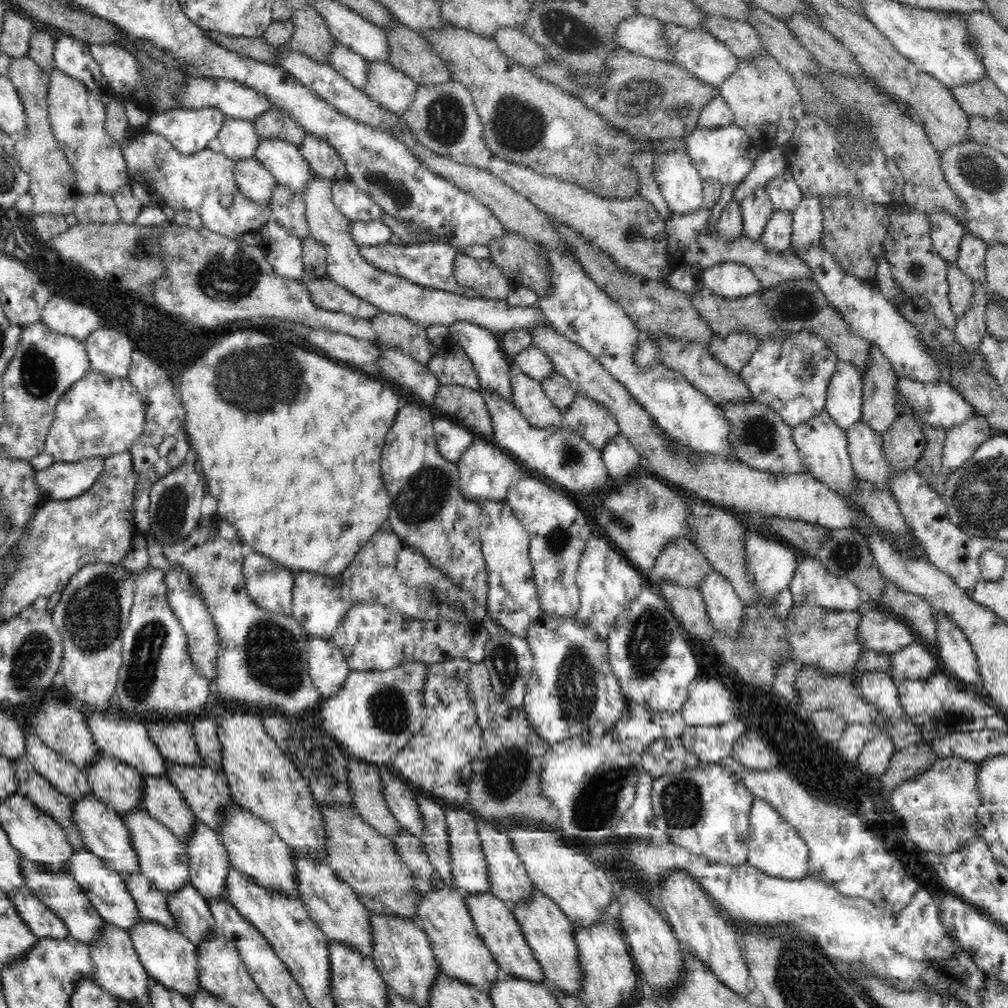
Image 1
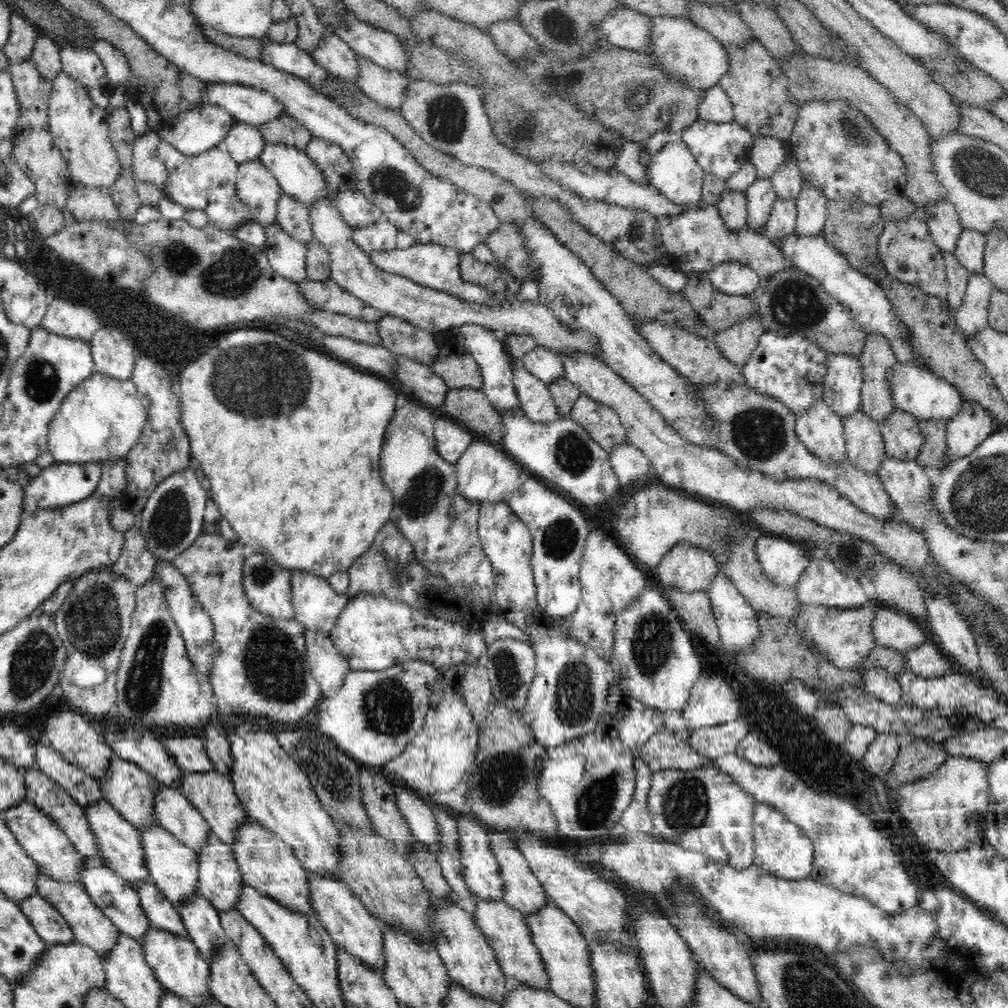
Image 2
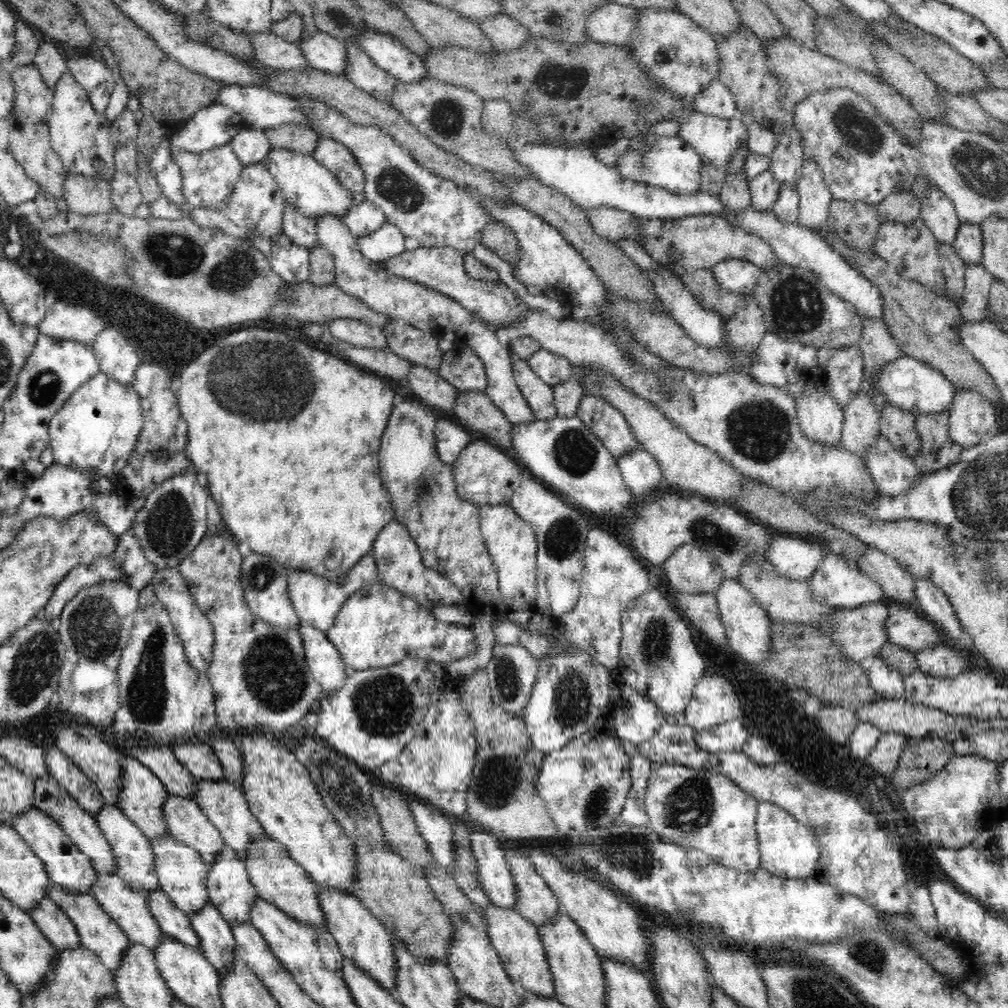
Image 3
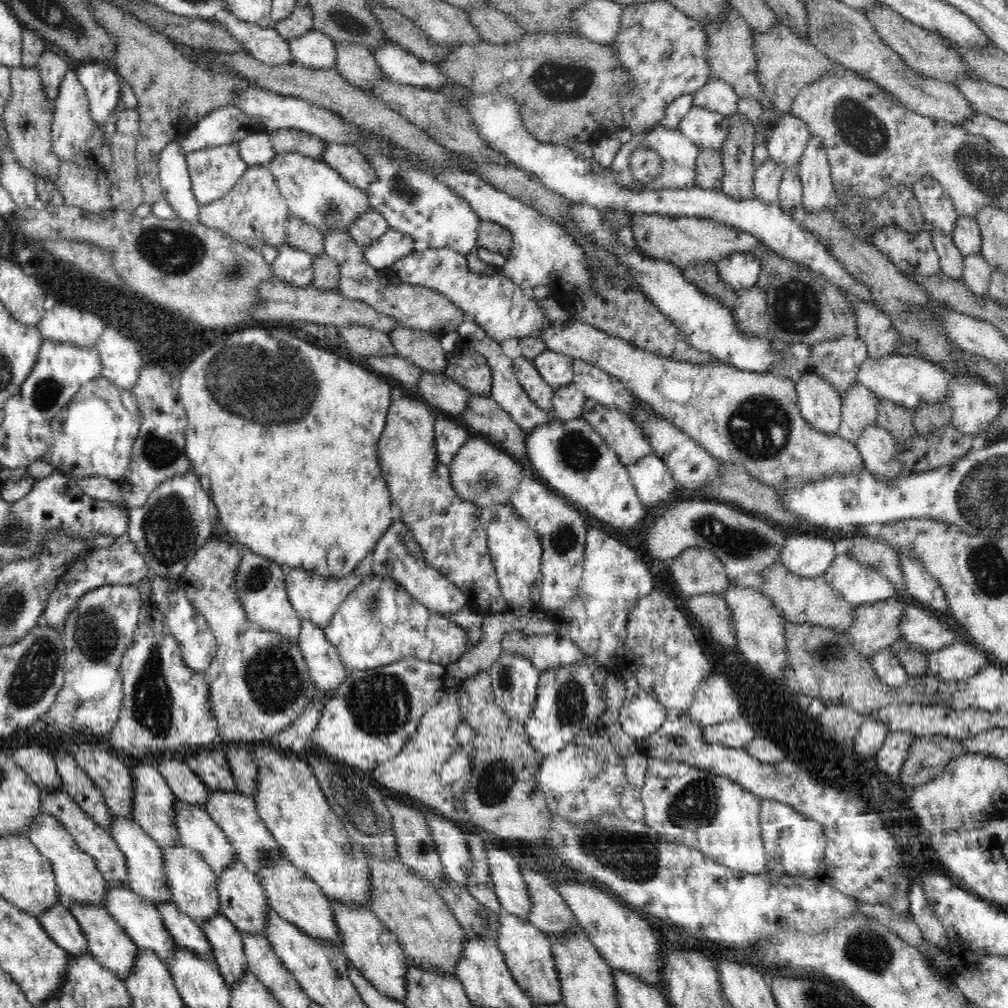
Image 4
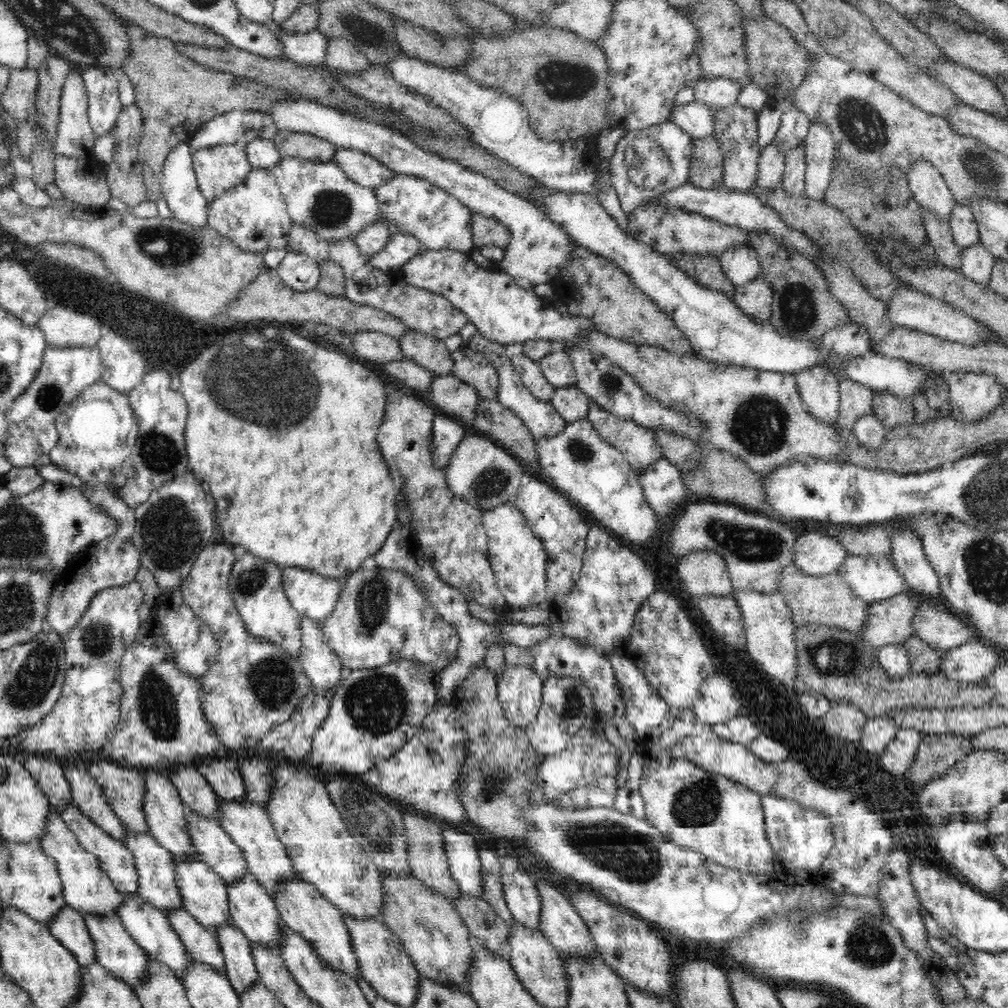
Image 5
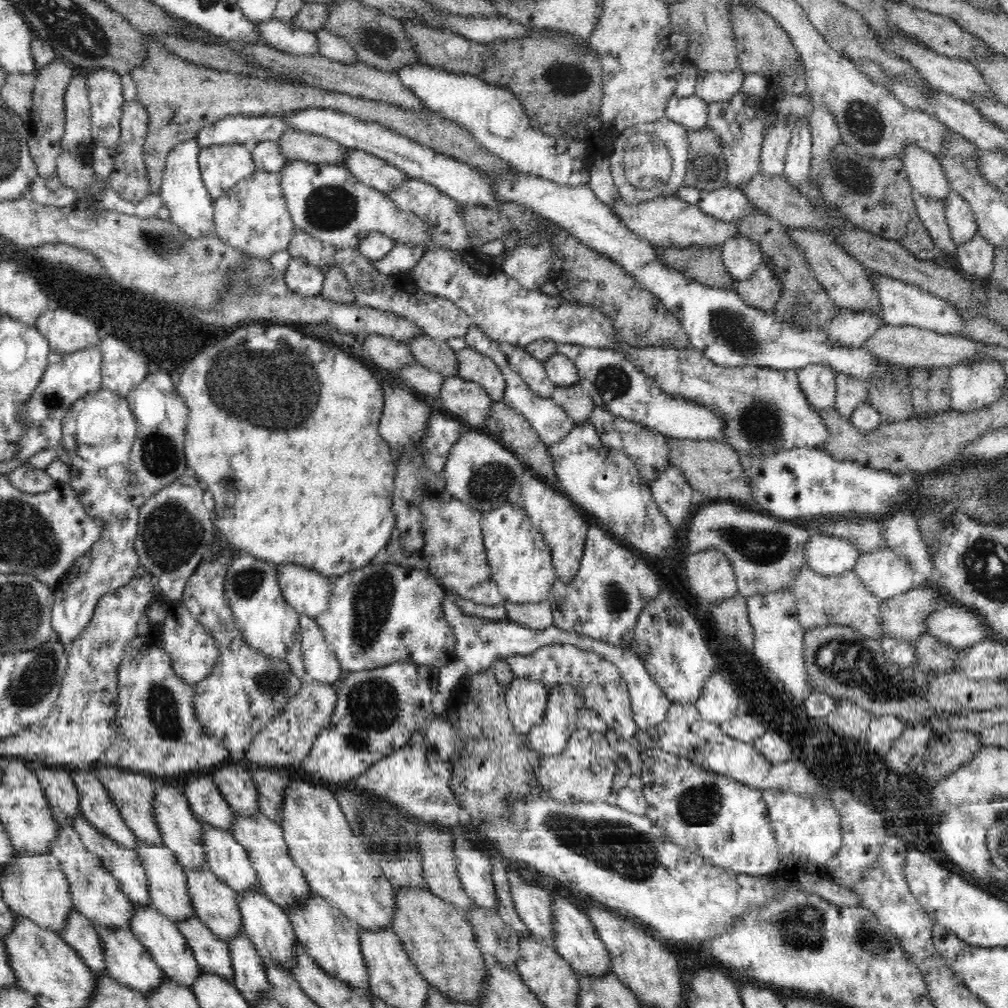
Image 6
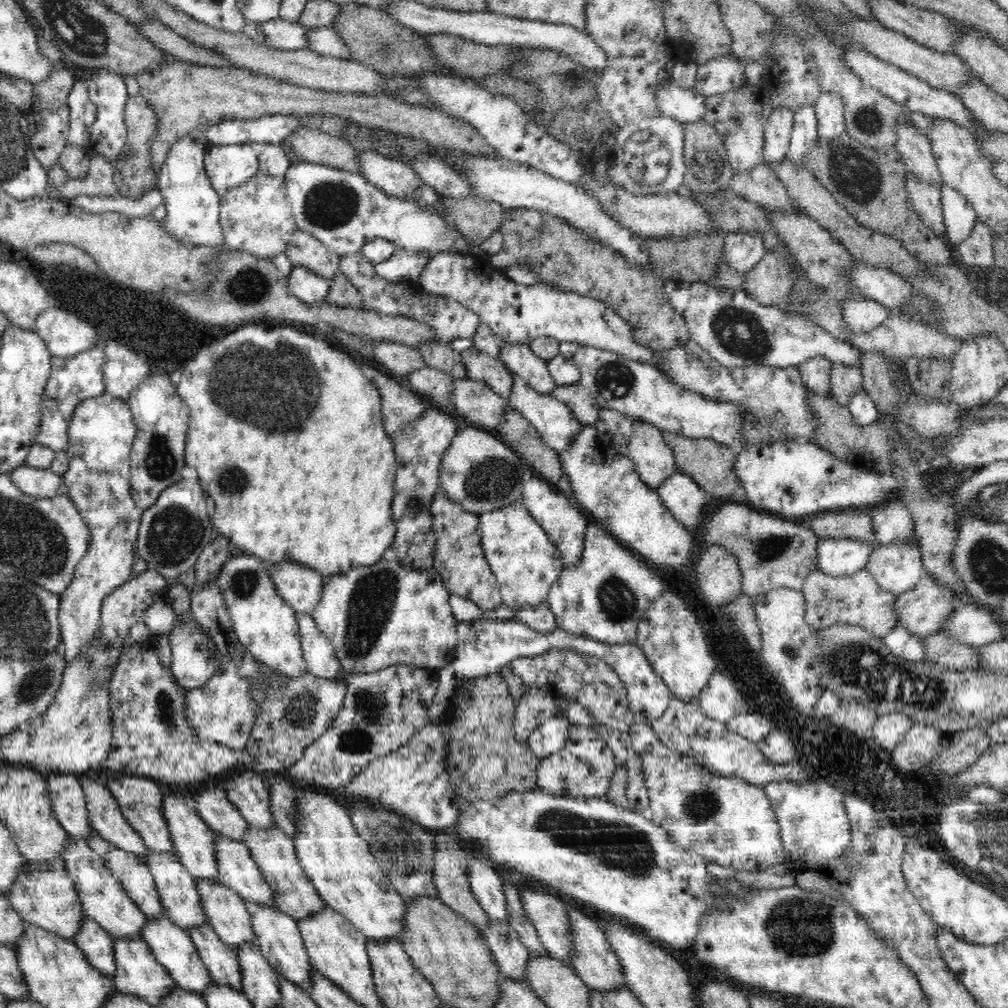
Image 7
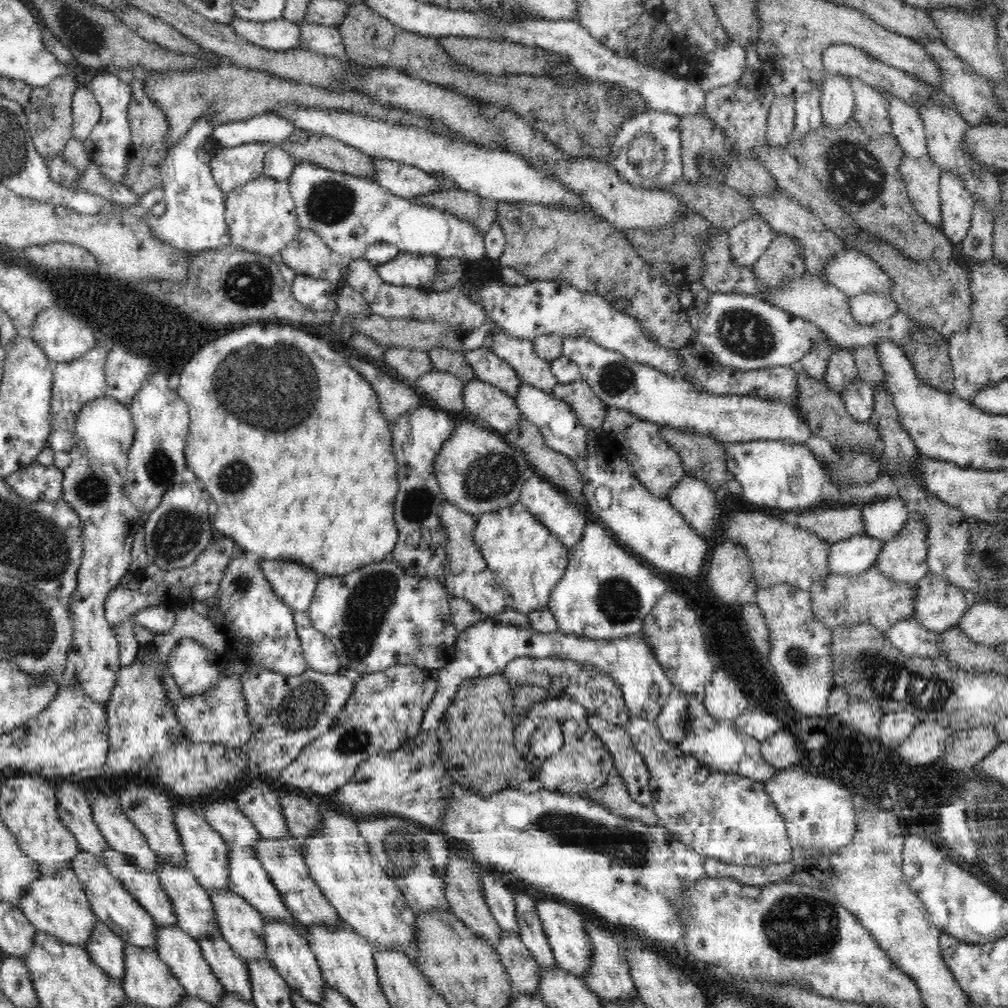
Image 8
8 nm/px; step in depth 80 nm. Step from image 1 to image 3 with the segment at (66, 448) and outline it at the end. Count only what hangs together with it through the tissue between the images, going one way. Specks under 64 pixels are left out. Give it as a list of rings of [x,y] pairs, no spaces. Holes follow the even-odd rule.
[[[98,371],[63,402],[50,419],[49,436],[54,463],[78,470],[94,469],[100,476],[118,475],[136,448],[144,413],[133,385],[123,385]]]

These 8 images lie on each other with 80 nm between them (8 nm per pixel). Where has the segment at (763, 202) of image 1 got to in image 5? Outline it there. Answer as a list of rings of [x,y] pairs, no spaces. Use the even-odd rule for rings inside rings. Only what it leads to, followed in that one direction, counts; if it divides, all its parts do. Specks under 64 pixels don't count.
[[[773,141],[762,152],[758,163],[756,184],[763,192],[772,192],[781,186],[785,169],[785,156],[773,144]]]

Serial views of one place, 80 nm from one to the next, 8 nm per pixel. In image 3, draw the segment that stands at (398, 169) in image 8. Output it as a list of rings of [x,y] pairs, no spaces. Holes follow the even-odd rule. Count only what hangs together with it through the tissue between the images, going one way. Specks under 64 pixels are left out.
[[[320,137],[311,155],[324,168],[327,168],[346,190],[356,195],[362,195],[365,192],[364,171],[355,161],[352,151],[344,144]]]

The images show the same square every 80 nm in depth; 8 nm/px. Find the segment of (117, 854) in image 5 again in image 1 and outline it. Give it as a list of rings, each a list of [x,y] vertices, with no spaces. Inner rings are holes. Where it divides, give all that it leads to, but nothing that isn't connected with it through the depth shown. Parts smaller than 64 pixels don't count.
[[[20,757],[13,762],[18,789],[39,810],[46,812],[58,822],[67,833],[68,841],[74,848],[86,849],[80,831],[73,821],[74,800],[58,791],[52,783],[44,779],[34,766],[28,763],[26,757]]]

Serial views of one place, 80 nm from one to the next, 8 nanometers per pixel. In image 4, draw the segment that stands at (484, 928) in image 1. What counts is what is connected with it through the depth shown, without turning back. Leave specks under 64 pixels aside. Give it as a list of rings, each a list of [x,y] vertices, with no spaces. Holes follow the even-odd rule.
[[[505,912],[498,915],[498,923],[500,923],[496,936],[498,948],[504,955],[514,980],[520,985],[523,992],[538,1003],[562,1003],[563,998],[555,967],[555,957],[552,954],[547,934],[532,923]]]

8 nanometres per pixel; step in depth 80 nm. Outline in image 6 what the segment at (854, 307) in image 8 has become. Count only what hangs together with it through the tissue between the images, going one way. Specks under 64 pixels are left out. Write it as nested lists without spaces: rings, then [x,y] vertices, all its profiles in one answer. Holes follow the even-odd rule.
[[[840,309],[825,333],[832,343],[838,343],[844,348],[863,348],[866,340],[873,338],[883,325],[883,319],[874,313]]]

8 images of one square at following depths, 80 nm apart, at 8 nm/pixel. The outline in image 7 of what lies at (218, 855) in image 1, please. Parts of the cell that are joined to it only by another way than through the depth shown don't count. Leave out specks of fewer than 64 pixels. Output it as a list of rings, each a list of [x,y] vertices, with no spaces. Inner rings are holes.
[[[251,904],[250,908],[255,944],[261,950],[261,955],[273,966],[276,972],[284,976],[285,979],[300,985],[307,992],[307,986],[311,983],[309,982],[311,970],[314,968],[305,949],[297,920],[268,904]]]

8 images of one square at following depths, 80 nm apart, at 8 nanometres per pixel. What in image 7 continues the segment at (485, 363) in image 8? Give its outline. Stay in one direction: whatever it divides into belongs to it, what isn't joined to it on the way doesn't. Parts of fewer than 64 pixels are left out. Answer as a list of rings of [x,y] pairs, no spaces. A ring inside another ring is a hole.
[[[476,348],[461,353],[466,376],[489,386],[496,394],[507,399],[513,385],[513,373],[499,358],[493,358]]]

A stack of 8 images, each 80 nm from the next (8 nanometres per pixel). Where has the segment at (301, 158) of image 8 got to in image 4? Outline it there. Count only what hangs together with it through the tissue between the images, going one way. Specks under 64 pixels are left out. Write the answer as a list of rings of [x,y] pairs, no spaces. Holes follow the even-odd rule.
[[[283,128],[269,132],[276,153],[298,153],[321,160],[326,142],[316,135],[293,128]]]

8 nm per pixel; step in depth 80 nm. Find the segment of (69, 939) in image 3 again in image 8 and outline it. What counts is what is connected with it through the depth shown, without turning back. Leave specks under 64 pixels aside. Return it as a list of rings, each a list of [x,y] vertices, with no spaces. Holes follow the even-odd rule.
[[[98,921],[84,947],[92,962],[102,968],[109,977],[121,979],[125,971],[125,944],[107,924]]]

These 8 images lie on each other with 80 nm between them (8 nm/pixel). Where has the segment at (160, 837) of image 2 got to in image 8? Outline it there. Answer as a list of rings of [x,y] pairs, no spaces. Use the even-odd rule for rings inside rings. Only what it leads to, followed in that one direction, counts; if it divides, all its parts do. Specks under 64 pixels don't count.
[[[230,889],[212,891],[209,894],[212,905],[214,905],[214,913],[217,916],[217,925],[221,936],[230,944],[235,955],[244,960],[267,959],[263,939],[266,919],[262,914]]]

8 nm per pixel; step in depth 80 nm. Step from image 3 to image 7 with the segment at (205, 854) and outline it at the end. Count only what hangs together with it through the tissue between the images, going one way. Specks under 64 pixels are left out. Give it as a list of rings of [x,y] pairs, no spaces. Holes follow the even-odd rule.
[[[215,834],[218,874],[216,881],[232,888],[249,905],[268,904],[278,908],[274,903],[274,892],[269,889],[248,847],[222,834]]]

